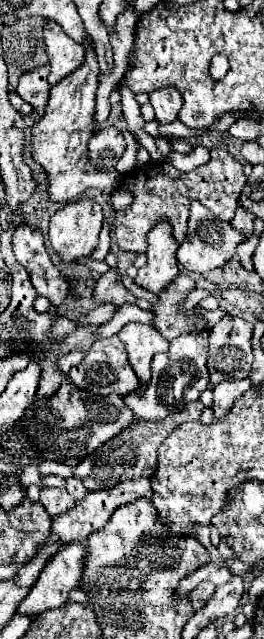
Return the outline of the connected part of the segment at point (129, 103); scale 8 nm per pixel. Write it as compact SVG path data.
M118 85L118 89L120 89L120 95L122 95L122 113L124 113L124 119L126 119L126 123L128 123L128 131L138 139L138 143L140 143L142 147L148 149L148 153L150 153L150 157L152 157L154 161L162 161L164 155L160 155L160 153L156 151L154 137L144 131L144 123L146 123L146 121L144 121L144 117L142 117L142 113L140 113L138 101L134 99L134 93L132 93L130 89L124 89L122 85Z

